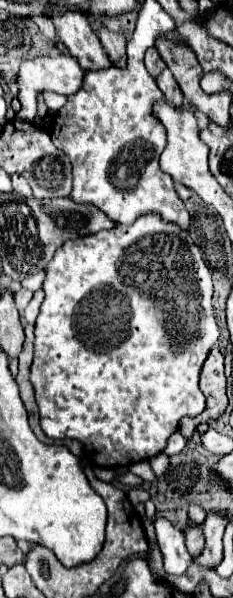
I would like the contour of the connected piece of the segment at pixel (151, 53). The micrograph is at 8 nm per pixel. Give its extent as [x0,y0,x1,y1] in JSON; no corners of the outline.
[146,46,166,78]

